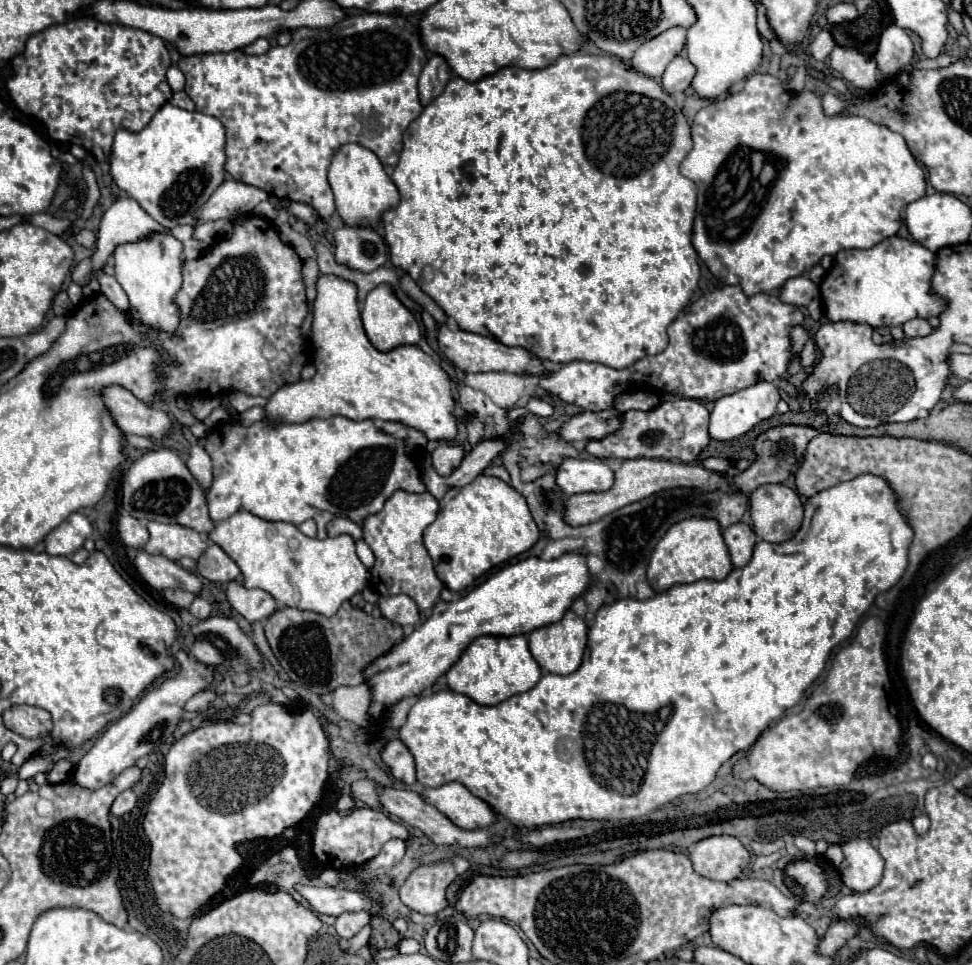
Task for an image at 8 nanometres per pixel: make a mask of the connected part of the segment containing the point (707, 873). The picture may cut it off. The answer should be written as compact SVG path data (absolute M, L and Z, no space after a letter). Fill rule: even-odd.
M709 836L689 850L693 870L709 880L729 882L749 866L749 852L735 836Z

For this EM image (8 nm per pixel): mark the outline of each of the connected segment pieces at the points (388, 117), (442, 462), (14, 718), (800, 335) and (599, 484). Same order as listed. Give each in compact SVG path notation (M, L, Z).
M363 12L363 14L353 14L347 20L343 20L339 26L335 28L327 28L327 30L315 30L315 32L301 32L297 30L293 34L293 40L287 46L275 46L269 52L261 54L261 56L247 56L241 54L239 50L233 50L229 54L195 54L195 56L187 56L179 60L179 70L185 74L187 84L185 84L185 92L189 94L189 98L195 102L195 110L215 116L223 122L223 126L227 128L227 164L225 170L237 178L239 182L257 186L261 190L271 192L277 198L287 198L287 200L295 200L295 202L305 202L309 206L315 208L315 212L321 218L329 218L335 212L335 202L333 202L333 192L331 186L327 182L327 166L331 162L333 152L347 142L357 142L369 150L373 150L377 154L377 158L387 164L387 166L395 166L397 158L401 154L401 138L403 132L409 128L409 124L417 118L417 114L421 114L423 106L419 102L419 90L417 90L417 78L423 70L427 62L427 52L423 48L419 30L407 22L403 16L395 16L395 14L371 14L371 12Z
M441 442L435 450L433 450L433 468L441 474L441 476L449 476L463 460L465 450L461 444L451 444L451 442Z
M11 706L3 714L3 722L9 730L13 730L25 738L45 736L53 728L51 714L37 706Z
M795 326L795 328L791 330L791 354L793 354L793 356L799 356L805 342L807 342L807 332L805 332L805 328L803 328L803 326Z
M567 458L557 468L557 484L565 494L605 492L613 486L613 470L599 458Z

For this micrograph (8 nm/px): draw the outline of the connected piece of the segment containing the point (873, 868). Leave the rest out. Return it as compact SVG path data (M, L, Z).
M851 840L843 844L845 860L841 864L841 880L853 892L869 892L881 882L883 858L867 840Z

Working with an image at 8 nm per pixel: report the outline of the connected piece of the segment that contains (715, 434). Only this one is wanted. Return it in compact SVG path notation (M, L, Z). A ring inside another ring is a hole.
M757 382L755 386L749 386L745 390L739 390L735 394L719 398L715 402L715 408L711 410L711 424L709 424L711 438L715 438L715 440L733 440L733 438L743 436L745 432L749 432L761 420L771 418L777 412L775 408L777 408L779 400L781 400L779 390L771 382Z

